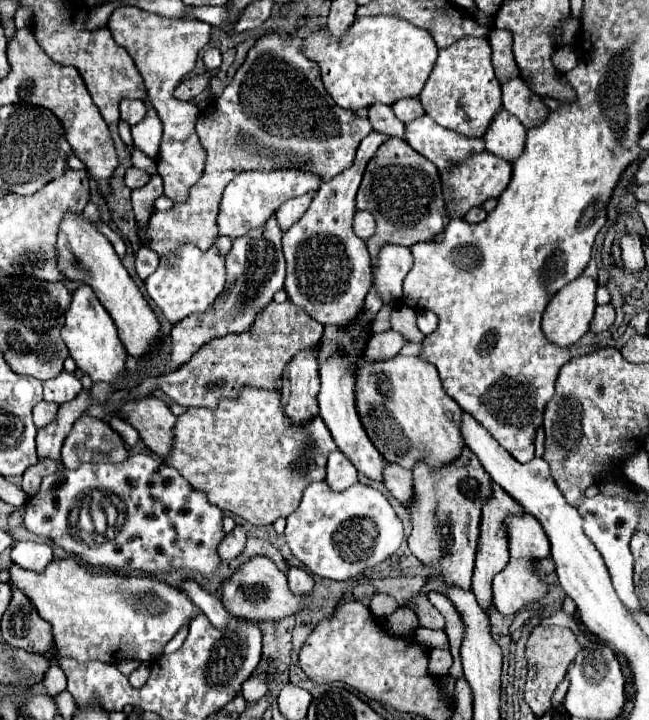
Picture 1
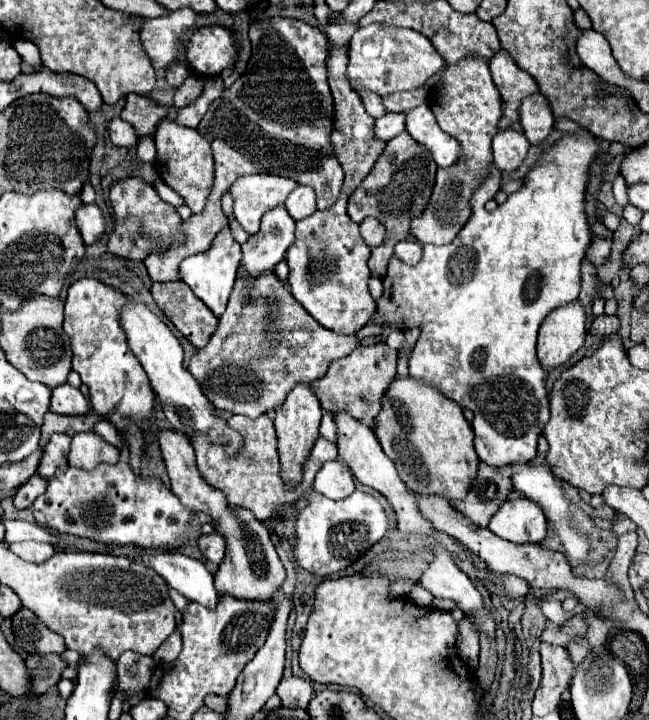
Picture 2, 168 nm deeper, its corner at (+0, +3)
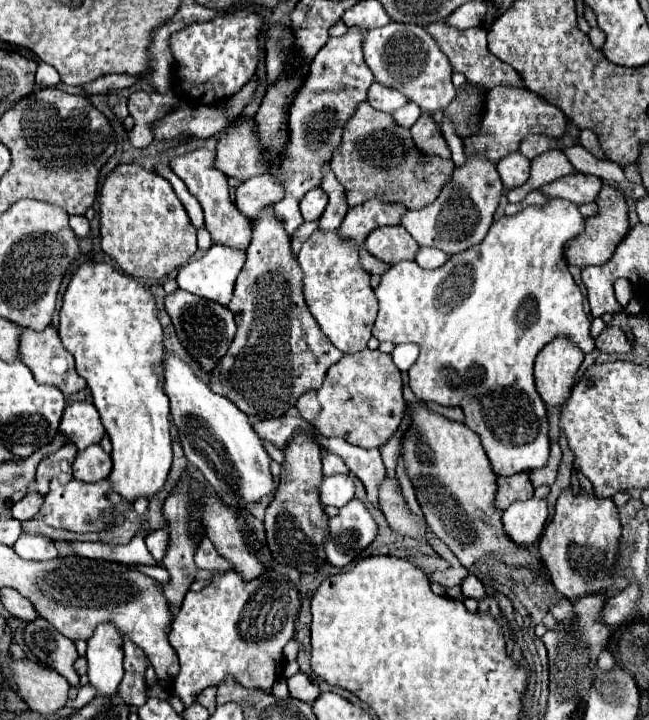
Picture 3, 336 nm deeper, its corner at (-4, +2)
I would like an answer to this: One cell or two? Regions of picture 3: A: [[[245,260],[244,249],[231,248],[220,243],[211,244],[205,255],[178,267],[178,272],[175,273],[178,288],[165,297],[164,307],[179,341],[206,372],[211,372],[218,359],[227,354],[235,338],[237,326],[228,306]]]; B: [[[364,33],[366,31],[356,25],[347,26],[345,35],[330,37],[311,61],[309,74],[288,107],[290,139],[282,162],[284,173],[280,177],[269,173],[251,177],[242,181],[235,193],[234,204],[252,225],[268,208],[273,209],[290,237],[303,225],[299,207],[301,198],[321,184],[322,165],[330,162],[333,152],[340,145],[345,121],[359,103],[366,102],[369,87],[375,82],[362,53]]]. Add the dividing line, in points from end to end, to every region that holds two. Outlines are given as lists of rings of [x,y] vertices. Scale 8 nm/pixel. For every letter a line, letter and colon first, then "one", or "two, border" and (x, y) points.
A: two, border (178, 288), (183, 288), (204, 298), (214, 300), (227, 307)
B: two, border (280, 177), (283, 185), (283, 195), (272, 207)

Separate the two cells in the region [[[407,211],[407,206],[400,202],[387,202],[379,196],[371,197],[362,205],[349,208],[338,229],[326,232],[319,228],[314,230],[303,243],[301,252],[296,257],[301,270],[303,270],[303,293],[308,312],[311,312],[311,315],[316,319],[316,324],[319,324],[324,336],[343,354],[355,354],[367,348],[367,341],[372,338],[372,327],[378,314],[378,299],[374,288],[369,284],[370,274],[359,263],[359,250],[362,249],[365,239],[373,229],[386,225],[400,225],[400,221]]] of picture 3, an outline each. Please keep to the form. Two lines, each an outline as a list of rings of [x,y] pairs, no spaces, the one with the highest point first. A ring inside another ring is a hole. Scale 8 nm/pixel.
[[[379,196],[371,197],[362,205],[356,205],[347,210],[338,227],[339,234],[363,245],[373,229],[386,225],[400,225],[407,211],[407,206],[400,202],[387,202]]]
[[[318,228],[312,232],[302,246],[301,252],[296,258],[303,270],[303,293],[308,312],[311,312],[316,319],[316,324],[319,324],[324,336],[343,354],[355,354],[366,349],[367,341],[372,338],[372,327],[378,314],[378,299],[374,288],[369,284],[370,274],[359,263],[359,250],[363,245],[341,236],[338,229],[323,232]]]

